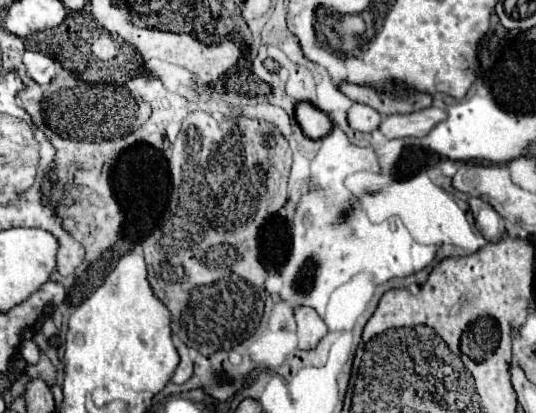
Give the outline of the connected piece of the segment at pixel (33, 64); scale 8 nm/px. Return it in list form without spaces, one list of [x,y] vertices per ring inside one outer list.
[[[25,51],[23,63],[29,75],[41,85],[51,83],[51,79],[55,77],[55,71],[61,67],[55,55],[45,55],[45,53],[35,53],[35,51]]]

